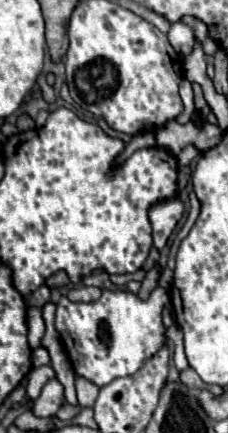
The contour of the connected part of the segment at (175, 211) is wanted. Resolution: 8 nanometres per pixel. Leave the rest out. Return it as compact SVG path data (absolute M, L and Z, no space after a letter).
M176 197L176 199L170 199L170 201L162 201L162 203L156 203L152 209L150 209L150 223L152 223L152 237L154 237L154 247L158 251L164 249L164 245L168 243L168 237L172 235L178 219L182 217L184 213L184 205L182 201Z

